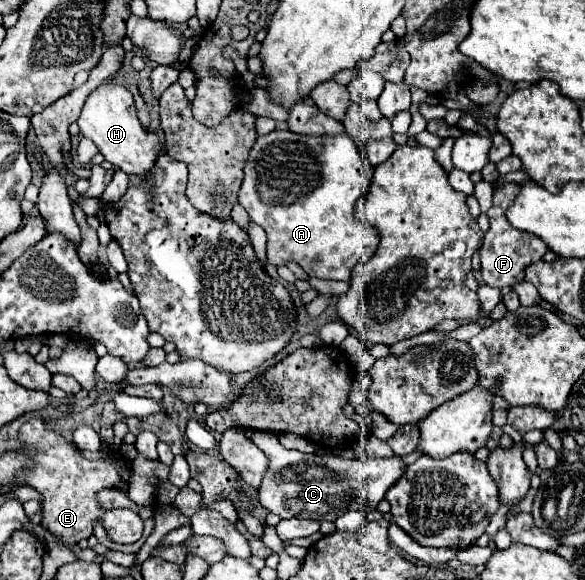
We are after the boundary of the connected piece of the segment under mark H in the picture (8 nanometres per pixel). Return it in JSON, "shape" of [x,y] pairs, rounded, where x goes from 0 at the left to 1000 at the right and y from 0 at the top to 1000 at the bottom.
{"shape":[[[197,143],[169,147],[149,167],[149,178],[145,178],[132,212],[135,212],[138,229],[169,253],[179,278],[186,278],[193,288],[207,291],[217,302],[241,305],[241,312],[248,312],[248,316],[258,312],[265,278],[275,267],[275,243],[272,243],[268,229],[248,222],[238,212],[231,181],[227,181],[227,167],[214,150],[197,147]]]}

